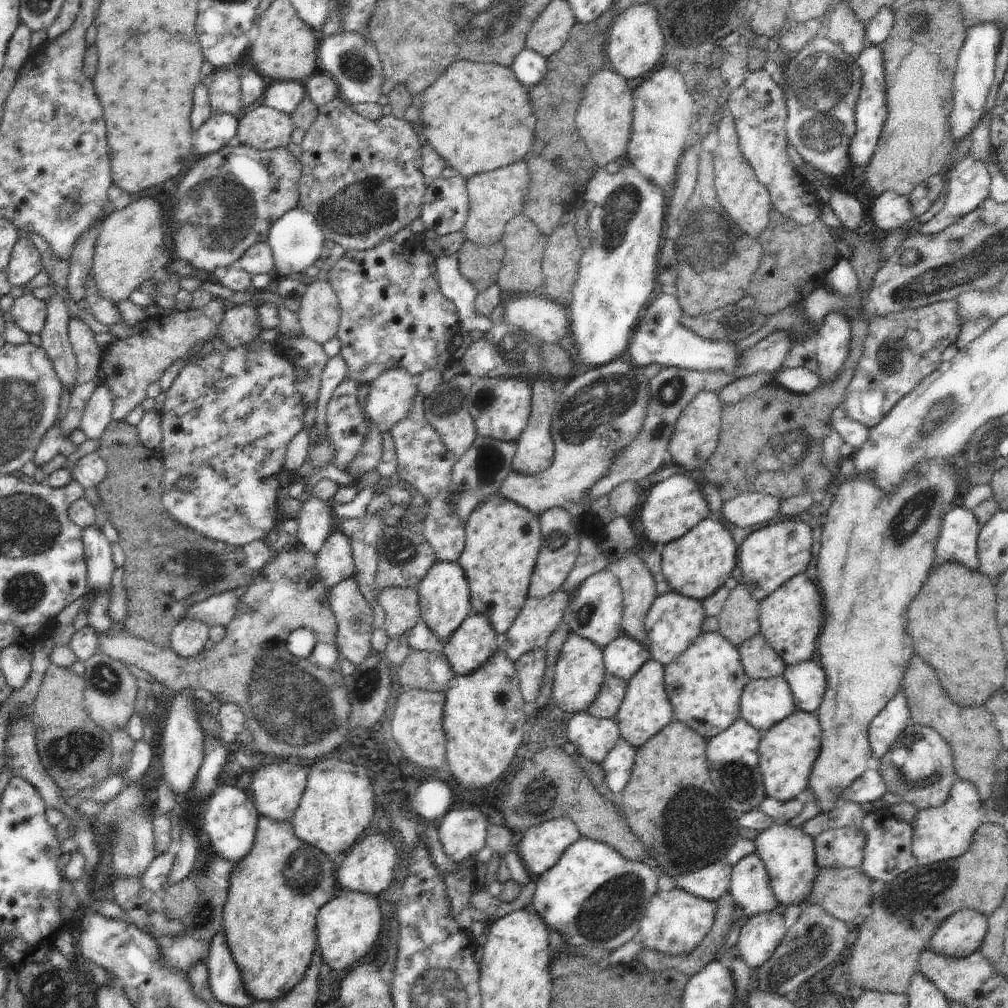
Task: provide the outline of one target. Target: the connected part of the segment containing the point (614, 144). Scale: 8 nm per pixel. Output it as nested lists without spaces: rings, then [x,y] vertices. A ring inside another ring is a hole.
[[[602,69],[586,85],[581,106],[576,111],[575,127],[589,148],[598,169],[612,161],[621,161],[631,137],[633,98],[628,82],[616,71]]]

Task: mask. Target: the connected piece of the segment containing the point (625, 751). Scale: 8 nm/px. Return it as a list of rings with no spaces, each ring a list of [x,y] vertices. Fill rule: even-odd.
[[[620,738],[616,746],[606,755],[604,762],[601,762],[606,786],[614,794],[622,792],[628,784],[634,766],[636,751],[635,746]]]

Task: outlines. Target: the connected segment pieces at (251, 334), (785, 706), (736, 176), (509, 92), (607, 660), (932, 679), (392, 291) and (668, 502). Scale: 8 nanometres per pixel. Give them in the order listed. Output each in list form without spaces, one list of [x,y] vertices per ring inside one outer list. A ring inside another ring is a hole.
[[[235,305],[224,313],[216,344],[220,349],[238,348],[251,343],[263,328],[257,308]]]
[[[783,676],[751,679],[739,705],[741,718],[762,733],[796,711],[790,685]]]
[[[724,112],[716,119],[714,130],[718,136],[718,146],[713,151],[715,170],[715,191],[719,203],[726,209],[732,221],[748,236],[757,239],[767,227],[771,208],[768,190],[758,182],[750,163],[746,162],[739,151],[739,136],[734,124],[734,117]]]
[[[466,59],[453,62],[422,93],[419,109],[425,124],[421,133],[424,144],[434,149],[448,167],[454,168],[465,179],[521,161],[533,147],[536,115],[529,101],[529,88],[516,78],[511,67]]]
[[[626,634],[608,644],[603,650],[603,656],[605,676],[618,677],[626,682],[651,659],[648,648]]]
[[[912,656],[901,687],[908,696],[911,722],[935,730],[946,740],[953,752],[953,766],[958,778],[968,779],[976,784],[984,806],[992,796],[994,782],[997,779],[997,758],[1004,750],[1000,733],[993,721],[993,714],[985,705],[964,708],[956,706],[940,686],[936,672],[918,656]]]
[[[392,238],[368,250],[347,250],[329,268],[328,279],[339,298],[339,307],[341,310],[341,321],[339,322],[339,329],[337,330],[337,336],[341,342],[340,356],[344,357],[347,364],[347,376],[352,380],[355,380],[360,385],[372,384],[384,371],[394,368],[404,368],[415,377],[429,370],[437,370],[440,371],[440,374],[444,374],[445,369],[451,365],[450,356],[452,355],[452,349],[449,349],[449,347],[452,346],[452,338],[456,338],[456,334],[459,331],[459,316],[456,305],[452,300],[446,298],[441,291],[437,279],[436,261],[436,257],[425,250],[423,242],[415,239],[399,245],[396,244]]]
[[[673,475],[650,488],[648,498],[642,505],[640,520],[644,525],[644,534],[652,544],[666,547],[708,517],[710,510],[705,496],[699,484],[691,479],[690,475]]]

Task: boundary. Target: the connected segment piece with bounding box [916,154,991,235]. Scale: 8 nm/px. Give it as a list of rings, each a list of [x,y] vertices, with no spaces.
[[[969,154],[955,166],[949,167],[945,174],[949,184],[947,199],[945,200],[942,210],[940,210],[934,218],[931,218],[928,222],[916,228],[917,232],[923,235],[938,234],[950,225],[956,224],[963,216],[976,210],[980,202],[990,194],[991,177],[987,170],[987,164],[974,159],[972,156],[969,156]]]

